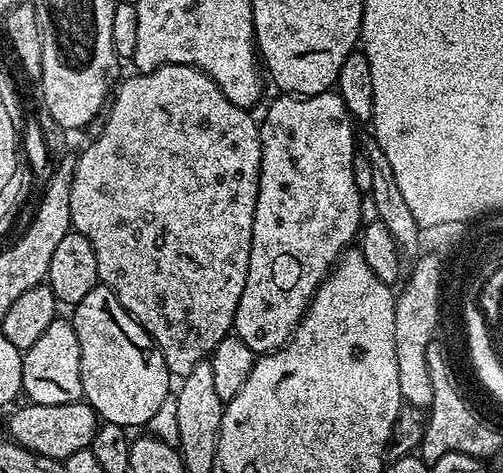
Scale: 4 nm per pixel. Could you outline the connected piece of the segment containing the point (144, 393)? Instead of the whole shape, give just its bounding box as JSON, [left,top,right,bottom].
[69,284,173,428]

